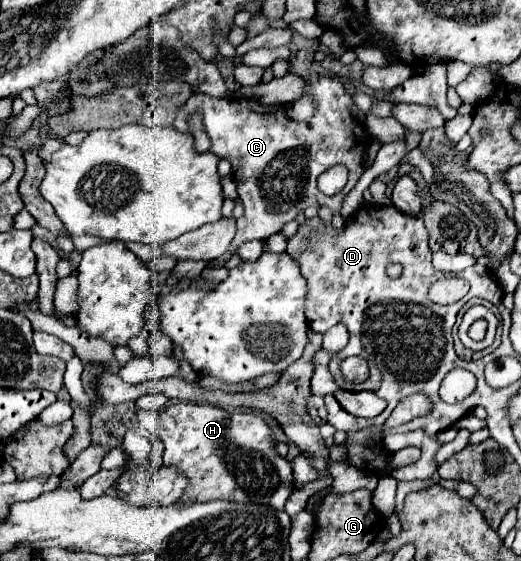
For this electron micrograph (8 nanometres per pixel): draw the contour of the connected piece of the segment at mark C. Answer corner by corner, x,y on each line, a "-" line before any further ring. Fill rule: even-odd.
312,74
310,78
306,78
306,88
304,94
310,94
316,102
318,102
318,110
316,114
308,120
308,122
296,122
286,114
284,106
266,106
260,104
258,100
246,100
246,98
234,98
234,100
226,100
226,98
214,98
208,94
192,94
178,110
176,110
176,118
172,128
182,132
182,134
192,134
190,130
190,118
194,114
202,116
204,122
204,130
212,140
212,152
228,158
234,166
234,180
238,182
238,194
244,202
244,216
238,218
238,232
236,238
232,240
232,246
228,250
228,254
224,254
218,260
212,260
210,266
218,268
222,266
232,254
236,254
236,248
246,242
246,240
266,240
270,234
280,232
282,224
290,222
296,218
298,212
306,210
312,204
326,204
332,208
332,212
338,212
342,206
344,196
354,188
354,184
358,182
358,178
364,172
364,158
366,158
366,150
370,148
370,136
366,130
354,130
354,118
350,114
350,106
354,104
352,96
346,94
343,83
336,78
324,78
324,76
316,76
-
336,164
344,164
348,166
348,184
344,186
342,192
334,194
334,196
326,196
318,190
316,180
318,176
336,166

